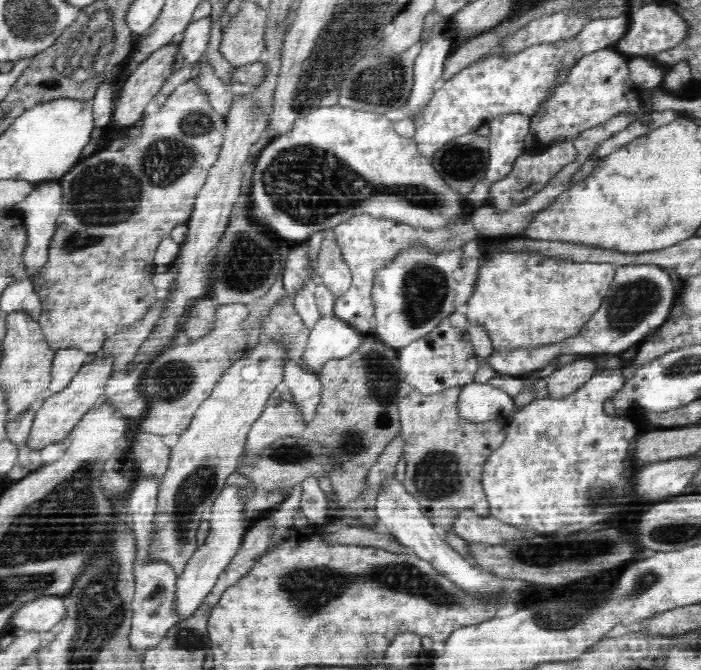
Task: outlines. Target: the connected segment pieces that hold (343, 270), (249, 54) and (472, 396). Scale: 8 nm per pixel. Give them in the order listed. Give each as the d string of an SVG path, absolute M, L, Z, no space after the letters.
M331 235L321 242L317 274L320 282L336 297L342 296L350 288L352 275L340 246Z
M242 1L237 15L230 18L223 30L220 54L236 68L257 63L264 50L267 20L267 11L259 4Z
M469 382L460 387L458 413L472 423L508 417L514 408L514 397L488 383Z

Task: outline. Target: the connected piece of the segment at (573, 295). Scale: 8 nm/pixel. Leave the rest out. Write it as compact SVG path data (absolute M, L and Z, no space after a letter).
M522 249L522 252L494 254L484 268L480 268L475 290L467 306L467 321L470 325L482 325L488 330L493 352L498 349L509 350L518 348L540 348L544 344L556 344L570 336L580 333L604 297L614 280L618 266L609 263L576 263L570 260L560 260L556 257L546 257L532 249Z

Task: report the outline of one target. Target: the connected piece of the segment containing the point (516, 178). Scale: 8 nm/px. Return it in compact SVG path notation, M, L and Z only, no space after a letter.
M572 141L554 143L544 150L534 151L533 153L522 153L515 161L513 169L504 178L489 184L490 193L488 194L487 204L498 211L510 211L513 207L519 206L526 199L531 198L534 193L544 189L544 186L562 170L567 164L575 162L578 152Z

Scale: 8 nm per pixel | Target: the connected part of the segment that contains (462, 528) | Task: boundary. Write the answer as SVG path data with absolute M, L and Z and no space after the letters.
M464 508L461 512L454 514L450 528L467 542L502 545L508 544L508 540L524 538L520 529L489 514L478 515L470 508Z

